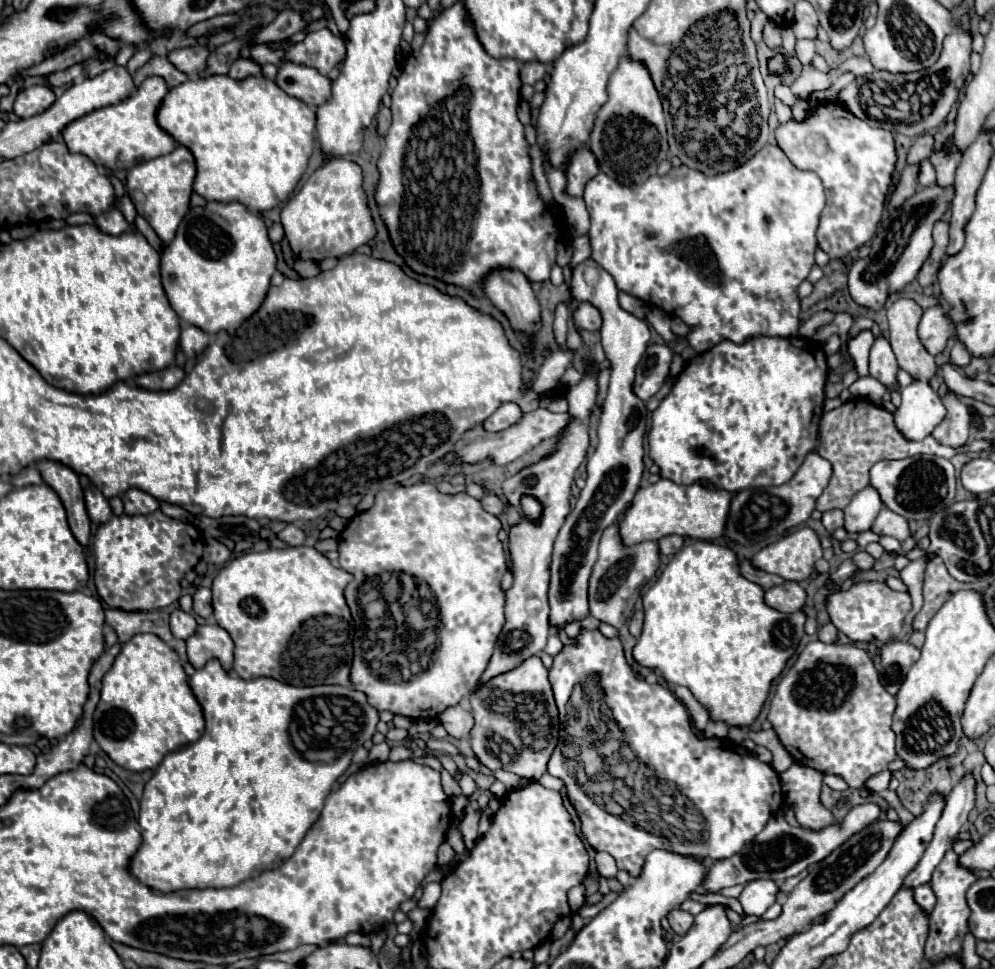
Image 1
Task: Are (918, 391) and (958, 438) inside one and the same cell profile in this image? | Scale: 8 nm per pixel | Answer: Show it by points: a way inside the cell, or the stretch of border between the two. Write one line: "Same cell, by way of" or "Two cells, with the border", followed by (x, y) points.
Two cells, with the border (931, 435), (931, 432), (933, 432), (933, 430), (943, 421), (943, 418), (945, 418), (947, 413), (947, 409), (943, 404), (942, 398)

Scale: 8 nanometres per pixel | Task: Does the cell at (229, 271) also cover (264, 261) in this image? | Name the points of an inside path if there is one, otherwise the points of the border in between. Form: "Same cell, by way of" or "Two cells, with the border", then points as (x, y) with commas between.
Same cell, by way of (248, 264)

